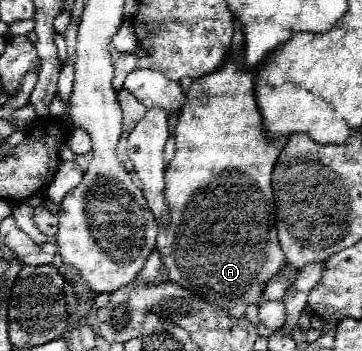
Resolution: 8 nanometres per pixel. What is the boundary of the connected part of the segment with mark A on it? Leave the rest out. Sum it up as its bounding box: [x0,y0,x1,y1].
[155,54,287,319]

